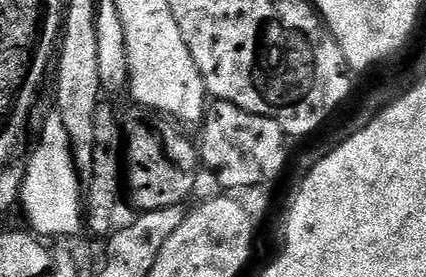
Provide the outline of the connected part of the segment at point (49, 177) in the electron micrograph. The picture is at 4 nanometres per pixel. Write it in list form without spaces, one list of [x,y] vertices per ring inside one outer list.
[[[50,114],[46,118],[41,128],[41,141],[24,169],[25,181],[21,183],[19,208],[29,219],[28,227],[41,238],[73,236],[83,228],[83,184],[73,165],[73,147],[61,116]]]

